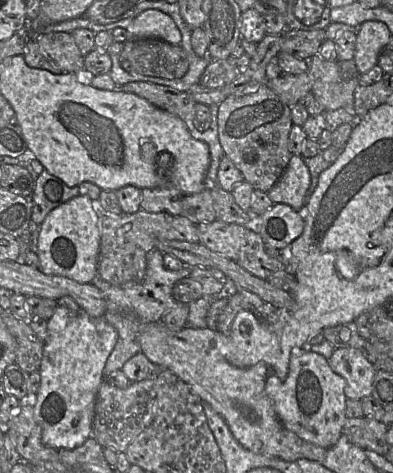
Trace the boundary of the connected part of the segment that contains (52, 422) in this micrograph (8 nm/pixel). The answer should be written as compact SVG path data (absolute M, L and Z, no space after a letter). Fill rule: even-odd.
M58 305L48 319L48 336L44 342L39 368L41 382L33 407L34 419L42 429L42 443L54 449L74 449L92 436L96 397L103 382L103 370L118 338L116 329L104 318L94 318L84 312L74 313Z

